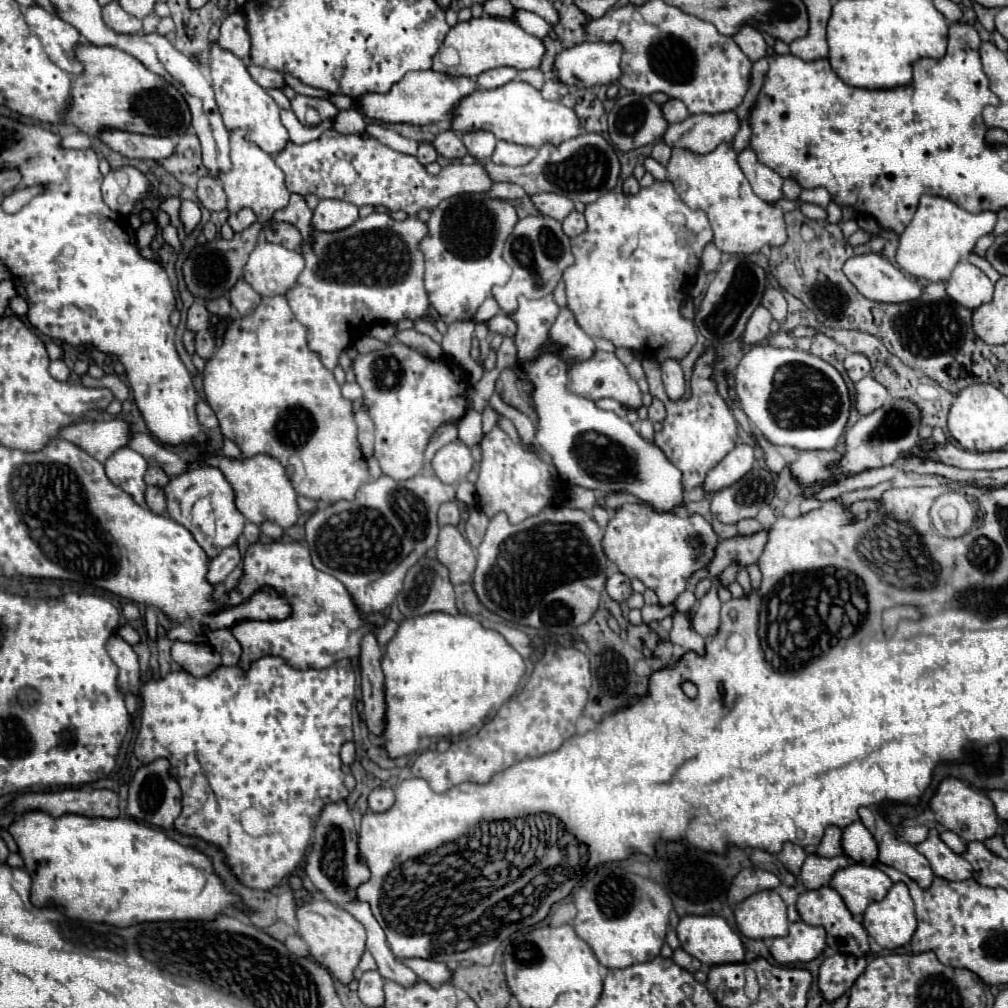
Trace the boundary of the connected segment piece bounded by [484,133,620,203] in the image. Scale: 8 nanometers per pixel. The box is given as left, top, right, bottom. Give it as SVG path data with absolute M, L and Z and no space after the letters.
M582 133L578 137L560 143L558 147L546 143L538 149L534 161L522 167L506 167L506 165L496 165L492 161L486 161L484 165L488 175L496 183L498 181L516 183L524 187L528 195L552 191L580 203L594 203L598 197L610 193L616 187L616 181L620 177L620 161L616 149L600 133Z

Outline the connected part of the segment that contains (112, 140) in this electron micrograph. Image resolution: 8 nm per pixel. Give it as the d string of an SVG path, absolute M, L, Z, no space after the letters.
M102 129L98 135L112 151L122 153L128 159L160 161L174 153L174 145L168 137L146 137L140 133L126 133L120 129Z

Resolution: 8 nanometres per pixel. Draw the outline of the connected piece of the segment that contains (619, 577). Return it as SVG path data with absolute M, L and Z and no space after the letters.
M614 573L614 575L610 575L610 577L606 579L606 591L608 591L608 595L610 595L614 601L622 603L622 601L626 601L626 599L630 597L630 593L632 593L630 579L628 579L626 575L622 575L622 573Z

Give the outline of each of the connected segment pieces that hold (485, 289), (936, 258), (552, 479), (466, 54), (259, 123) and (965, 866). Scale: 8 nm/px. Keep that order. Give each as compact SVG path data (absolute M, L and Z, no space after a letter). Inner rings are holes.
M468 193L468 195L450 197L432 211L428 219L428 237L420 243L420 249L426 257L426 275L424 275L426 291L432 307L438 311L444 323L450 325L454 321L472 319L482 301L490 297L492 287L504 285L510 279L512 269L502 259L502 247L516 223L518 223L516 209L506 201L492 199L488 193Z
M922 195L920 205L910 221L910 225L900 235L900 247L896 253L898 265L914 275L928 281L946 281L954 269L954 265L968 257L976 245L976 241L984 235L990 235L996 225L996 213L994 211L982 211L982 213L968 213L966 209L960 209L956 203Z
M494 427L490 433L484 435L480 449L482 449L482 463L476 481L480 497L478 507L488 517L504 511L512 523L520 523L530 515L538 515L546 505L554 503L562 495L566 485L558 481L552 465L548 465L536 453L522 449L522 445L514 443L500 427Z
M488 15L478 17L478 19L472 17L470 21L456 23L448 31L448 35L444 39L444 45L454 47L458 54L455 50L441 49L439 51L440 59L447 67L440 63L438 57L434 57L432 69L442 71L442 73L450 73L454 77L478 77L480 73L484 73L488 69L494 69L494 67L502 67L502 65L508 65L508 67L514 67L514 69L532 69L532 67L540 65L542 55L544 55L542 39L538 39L534 35L528 35L512 19L500 19L500 17L488 17ZM458 55L460 55L460 65L458 65Z
M212 43L212 61L210 61L210 69L212 69L212 87L216 93L216 103L220 109L220 115L224 119L224 125L228 131L234 129L242 129L246 141L256 143L264 153L276 157L278 153L282 153L282 149L288 145L290 137L286 127L280 123L280 107L274 103L274 99L250 77L250 73L246 71L246 63L242 59L238 59L236 55L232 55L230 51L220 49L216 43Z
M930 829L928 837L916 845L916 849L930 861L930 867L936 877L948 881L964 881L972 877L972 865L962 857L956 855L938 835L936 829Z

